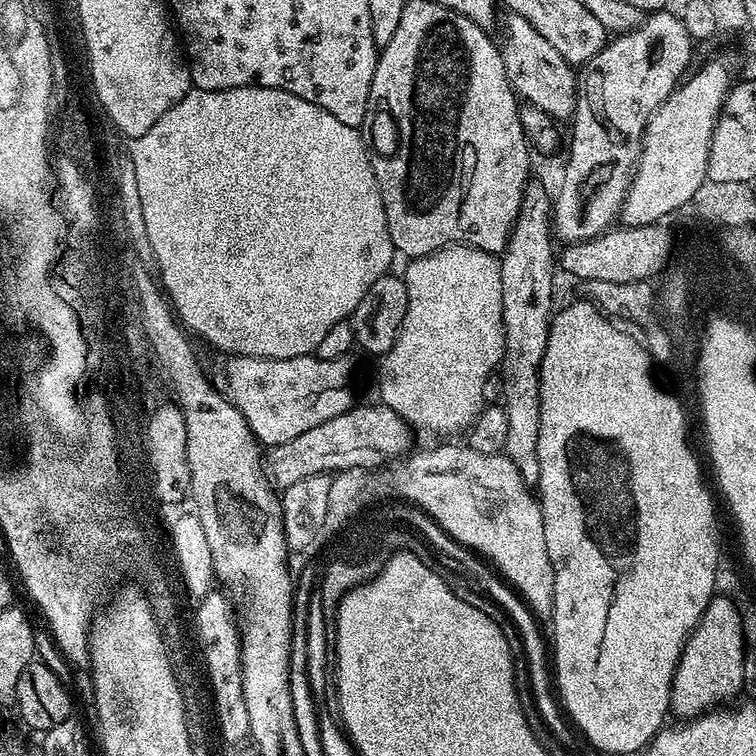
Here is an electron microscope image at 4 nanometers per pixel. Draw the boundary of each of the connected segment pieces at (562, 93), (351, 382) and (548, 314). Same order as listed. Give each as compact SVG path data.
M511 11L505 16L504 41L501 39L498 47L502 54L502 62L506 66L508 81L515 88L517 97L538 106L543 112L550 114L553 121L571 121L572 115L576 112L578 83L573 65L568 64L526 19Z
M315 355L285 360L228 356L225 361L222 391L246 418L261 445L290 442L290 438L298 438L305 430L330 422L330 418L338 418L338 414L353 407L356 368L351 359L318 360Z
M530 182L524 188L524 197L522 198L522 206L518 218L514 222L512 232L508 235L508 245L505 246L502 255L499 257L500 273L502 274L502 322L504 323L504 357L500 360L498 369L498 380L500 376L500 388L504 391L504 400L502 399L502 407L506 410L508 418L508 430L506 433L506 446L503 455L514 462L514 466L518 466L518 474L522 474L522 478L530 486L538 485L538 434L540 433L540 423L542 422L542 414L540 413L540 367L542 366L542 358L546 358L546 346L550 338L550 326L552 325L552 317L554 315L554 307L552 308L552 264L554 268L554 252L552 256L552 244L554 245L554 233L552 231L552 202L553 197L548 196L548 188L544 184L536 184Z

